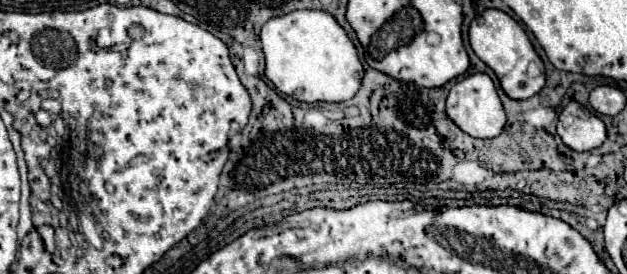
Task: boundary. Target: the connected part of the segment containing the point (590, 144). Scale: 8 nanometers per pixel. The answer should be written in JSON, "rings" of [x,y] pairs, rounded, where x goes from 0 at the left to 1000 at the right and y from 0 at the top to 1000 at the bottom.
{"rings":[[[907,372],[895,401],[888,489],[907,540],[914,540],[920,555],[936,555],[936,547],[955,540],[968,504],[962,438],[923,372]]]}

